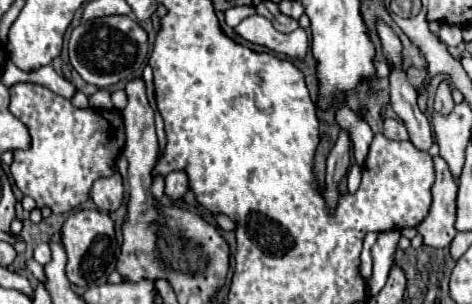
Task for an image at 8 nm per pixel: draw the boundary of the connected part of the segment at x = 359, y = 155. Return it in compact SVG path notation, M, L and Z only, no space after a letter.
M347 106L339 108L337 122L339 122L341 128L345 128L349 132L349 138L353 142L353 158L359 166L363 166L363 162L367 158L367 152L369 152L369 146L371 146L371 140L373 140L371 128L367 126L365 120L357 118Z

